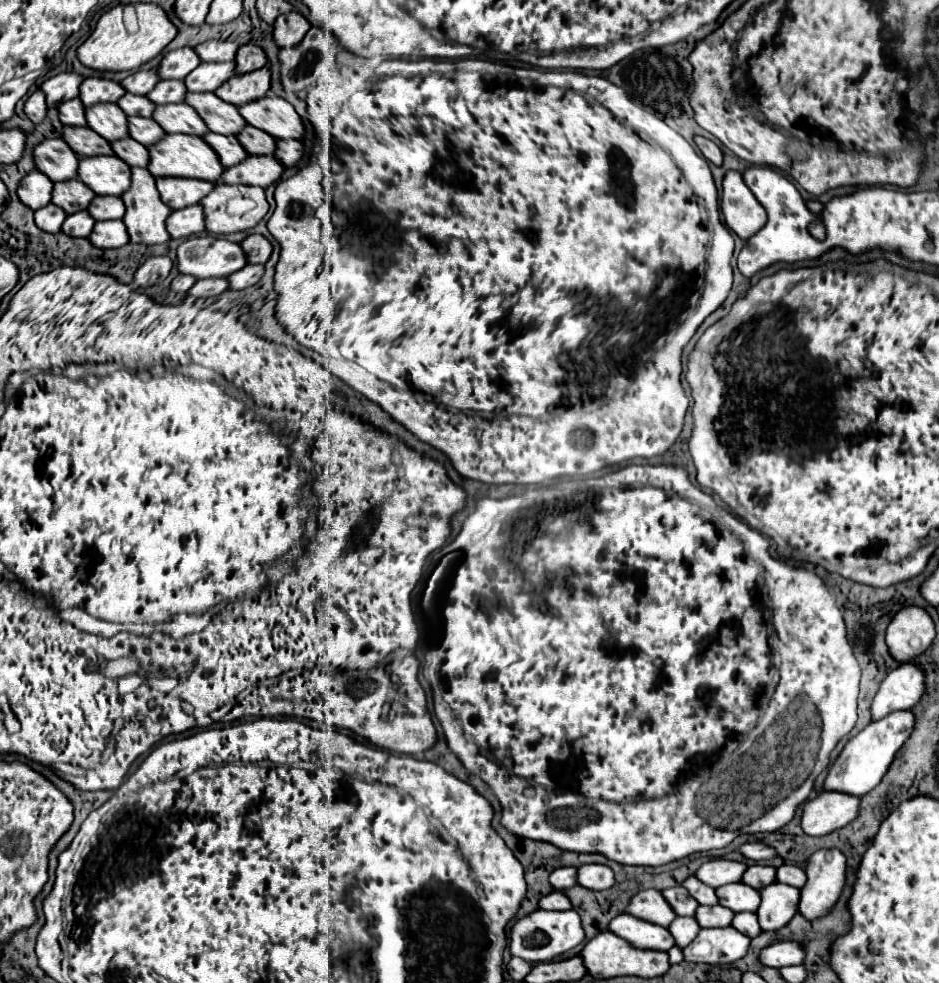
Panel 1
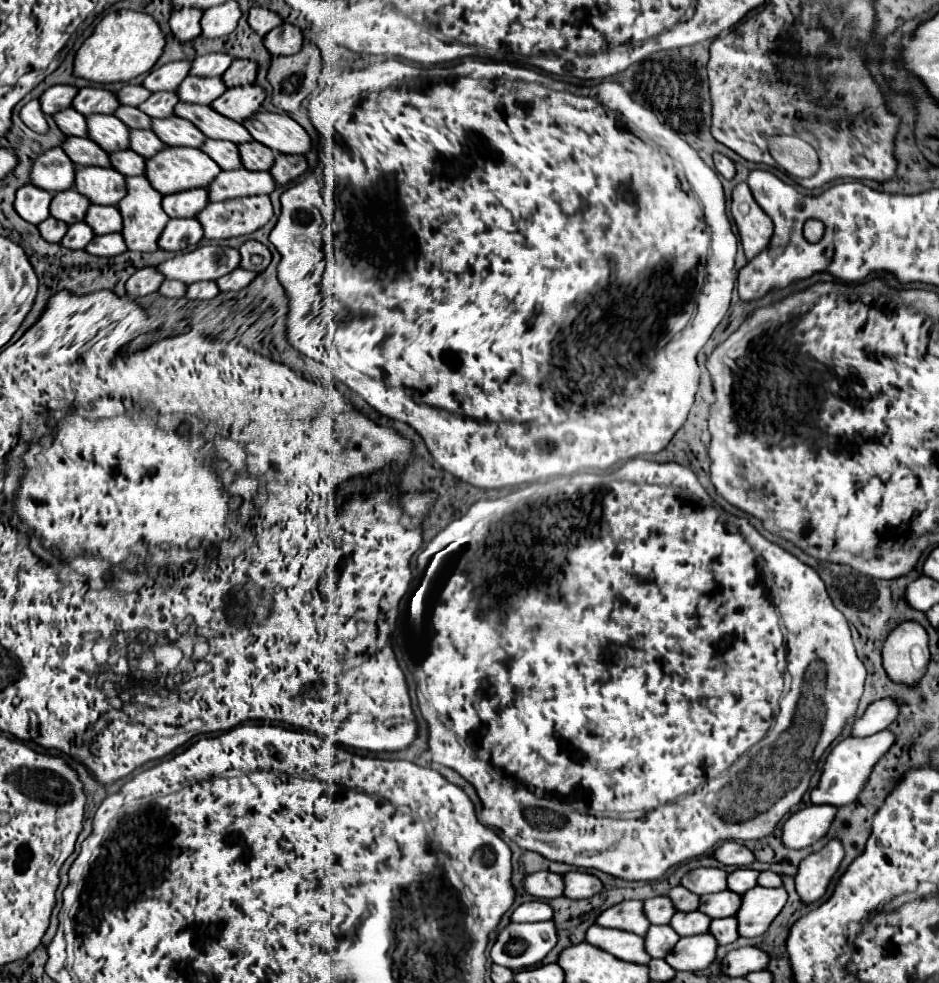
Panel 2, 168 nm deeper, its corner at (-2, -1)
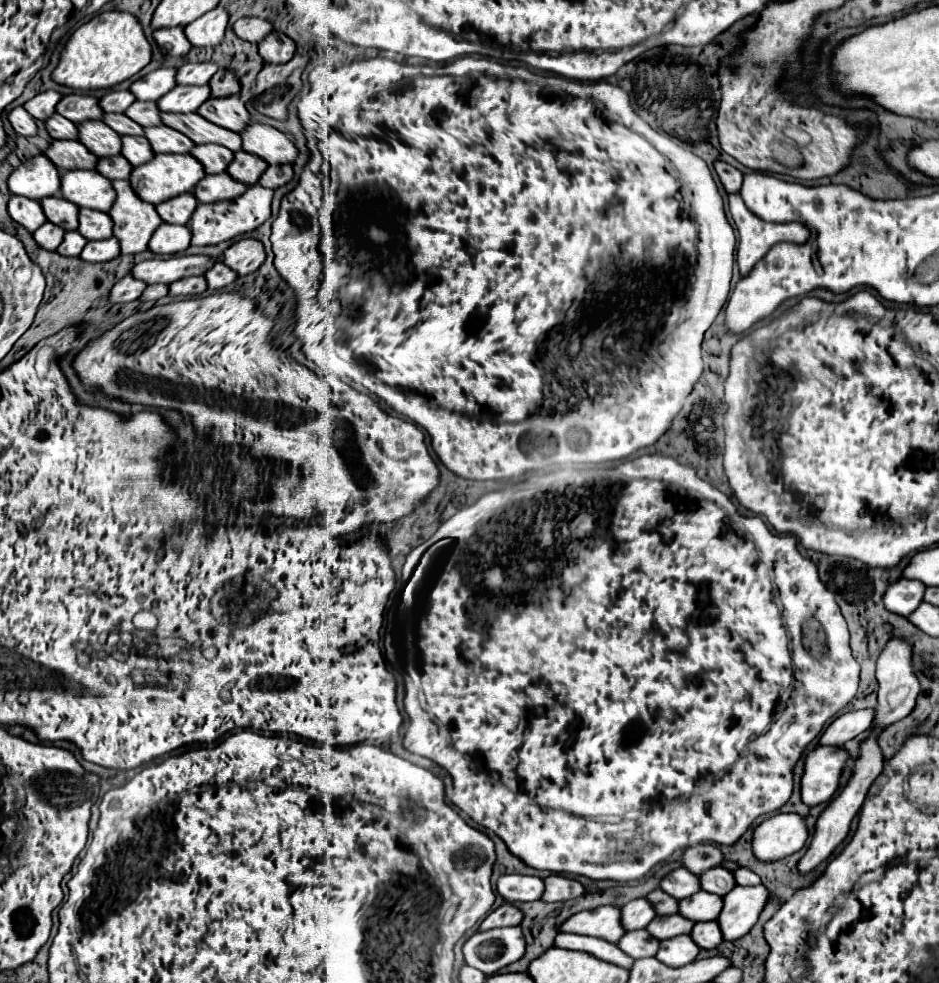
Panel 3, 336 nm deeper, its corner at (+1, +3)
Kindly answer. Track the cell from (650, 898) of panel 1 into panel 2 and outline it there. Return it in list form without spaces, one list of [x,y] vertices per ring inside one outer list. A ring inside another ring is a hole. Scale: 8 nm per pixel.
[[[623,901],[607,911],[603,911],[597,919],[599,925],[603,927],[613,927],[613,929],[625,929],[633,931],[637,935],[645,935],[649,931],[649,919],[645,917],[643,911],[643,901]]]

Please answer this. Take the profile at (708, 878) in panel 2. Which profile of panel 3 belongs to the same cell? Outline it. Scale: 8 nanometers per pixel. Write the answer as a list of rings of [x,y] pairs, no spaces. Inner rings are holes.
[[[674,869],[670,871],[662,881],[660,881],[660,889],[664,893],[668,893],[670,897],[674,899],[686,899],[694,893],[700,891],[700,885],[698,885],[698,875],[686,871],[686,869]]]

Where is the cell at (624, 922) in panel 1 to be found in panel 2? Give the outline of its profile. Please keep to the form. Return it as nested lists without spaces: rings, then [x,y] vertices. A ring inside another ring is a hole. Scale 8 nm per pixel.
[[[593,925],[585,937],[587,943],[605,949],[607,953],[631,961],[631,963],[647,963],[651,961],[649,953],[645,953],[645,939],[635,933],[625,933],[621,929],[603,929],[601,925]]]

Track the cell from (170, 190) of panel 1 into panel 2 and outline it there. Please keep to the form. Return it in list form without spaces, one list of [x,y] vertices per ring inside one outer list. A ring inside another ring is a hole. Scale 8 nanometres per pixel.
[[[189,189],[163,197],[163,209],[169,217],[195,217],[209,203],[207,189]]]

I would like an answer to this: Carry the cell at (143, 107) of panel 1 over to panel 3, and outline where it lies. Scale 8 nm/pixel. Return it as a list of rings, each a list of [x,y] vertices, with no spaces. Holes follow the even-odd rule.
[[[106,113],[102,119],[110,129],[114,129],[120,137],[122,135],[132,135],[132,137],[140,137],[144,135],[144,129],[134,123],[132,119],[128,119],[124,113]]]

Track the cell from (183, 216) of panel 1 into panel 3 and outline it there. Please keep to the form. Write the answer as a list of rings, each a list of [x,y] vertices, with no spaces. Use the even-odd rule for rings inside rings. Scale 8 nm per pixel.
[[[162,223],[148,243],[148,249],[156,255],[174,255],[186,251],[190,245],[190,229],[186,225],[166,225]]]

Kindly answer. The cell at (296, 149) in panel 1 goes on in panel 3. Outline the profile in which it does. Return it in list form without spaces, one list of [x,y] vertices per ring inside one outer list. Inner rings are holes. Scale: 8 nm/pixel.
[[[272,165],[262,173],[258,183],[262,187],[268,187],[268,189],[278,189],[278,187],[286,185],[290,179],[292,179],[292,167],[290,165]]]

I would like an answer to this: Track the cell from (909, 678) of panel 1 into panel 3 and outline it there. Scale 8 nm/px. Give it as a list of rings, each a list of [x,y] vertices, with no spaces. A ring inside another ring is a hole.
[[[862,709],[862,711],[848,711],[834,719],[820,735],[818,745],[828,745],[828,747],[842,747],[846,741],[862,735],[864,731],[870,729],[874,719],[872,709]]]

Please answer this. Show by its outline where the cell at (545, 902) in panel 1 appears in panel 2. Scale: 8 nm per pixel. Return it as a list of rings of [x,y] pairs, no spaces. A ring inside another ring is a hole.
[[[531,901],[523,903],[515,909],[511,915],[513,921],[549,921],[553,917],[553,907],[549,907],[545,901]]]

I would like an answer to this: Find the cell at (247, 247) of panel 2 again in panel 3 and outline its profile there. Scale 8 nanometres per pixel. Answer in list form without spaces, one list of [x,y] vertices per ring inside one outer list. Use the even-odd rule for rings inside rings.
[[[240,239],[224,251],[222,263],[228,265],[238,275],[254,273],[264,263],[264,247],[256,239]]]

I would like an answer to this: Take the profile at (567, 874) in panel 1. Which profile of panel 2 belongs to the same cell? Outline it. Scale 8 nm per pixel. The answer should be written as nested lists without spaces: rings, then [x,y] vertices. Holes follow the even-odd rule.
[[[537,871],[525,877],[523,881],[525,889],[539,899],[553,899],[563,895],[565,885],[563,885],[563,875],[551,873],[551,871]]]

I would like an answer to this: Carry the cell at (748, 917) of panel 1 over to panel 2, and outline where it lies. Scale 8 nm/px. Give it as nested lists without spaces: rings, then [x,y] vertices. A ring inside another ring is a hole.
[[[737,917],[713,919],[709,931],[717,937],[717,941],[721,941],[721,945],[733,943],[733,941],[739,939],[739,933],[737,933]]]

